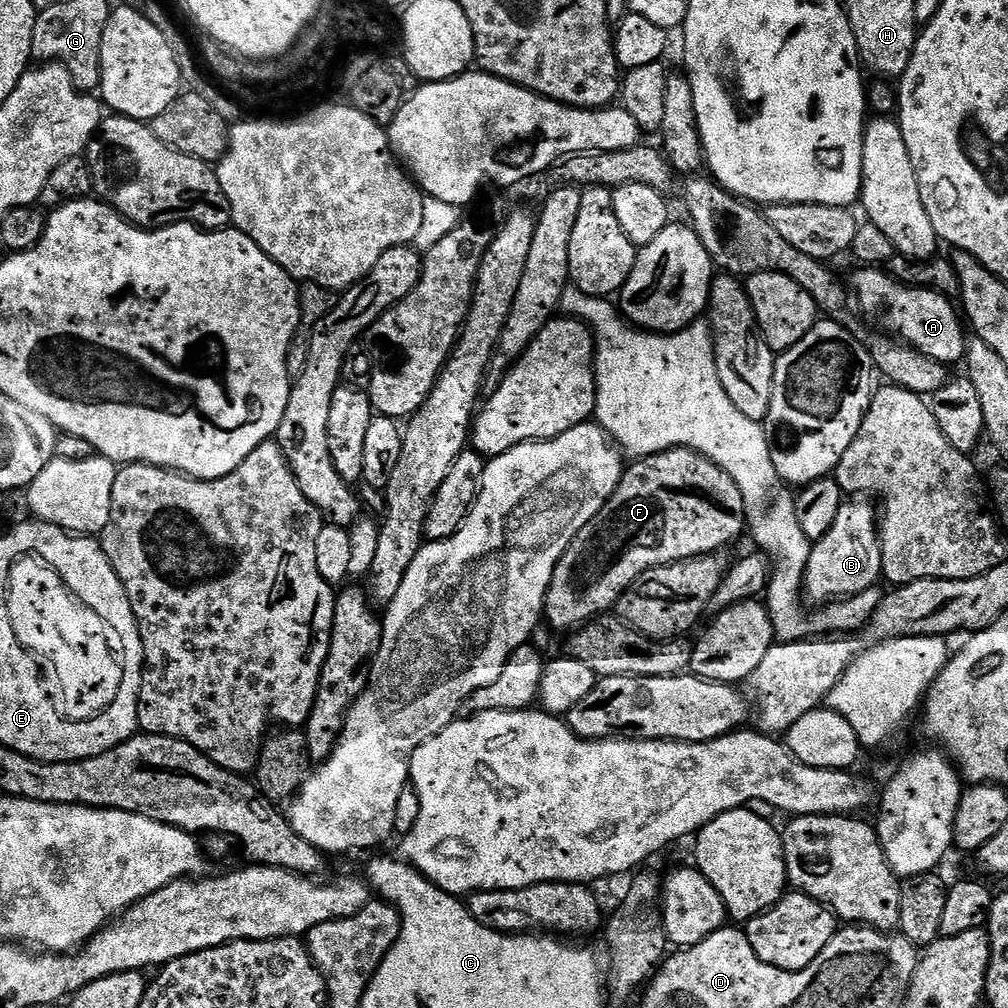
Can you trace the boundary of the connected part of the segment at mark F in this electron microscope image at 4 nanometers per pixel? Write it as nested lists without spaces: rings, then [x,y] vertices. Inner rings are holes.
[[[672,448],[668,452],[659,452],[653,456],[637,459],[625,467],[624,474],[620,477],[620,485],[616,488],[616,493],[608,499],[606,506],[602,506],[602,510],[598,510],[598,514],[594,514],[594,518],[590,518],[590,522],[586,522],[586,526],[582,526],[582,530],[578,530],[578,534],[574,538],[574,542],[570,542],[566,554],[562,554],[562,558],[554,570],[554,578],[550,578],[550,586],[544,599],[543,619],[546,624],[549,624],[552,628],[557,628],[560,632],[565,631],[564,633],[567,633],[569,630],[575,630],[590,620],[611,613],[615,609],[616,601],[620,599],[624,591],[646,570],[663,568],[665,564],[676,564],[680,560],[693,560],[696,556],[711,556],[719,553],[724,550],[720,548],[726,547],[731,540],[739,538],[740,531],[743,528],[745,531],[746,513],[744,511],[742,490],[738,490],[734,478],[730,478],[730,474],[726,474],[714,462],[710,462],[698,452],[690,451],[689,448]]]

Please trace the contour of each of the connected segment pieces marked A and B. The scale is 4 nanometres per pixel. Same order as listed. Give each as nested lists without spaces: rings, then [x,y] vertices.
[[[864,266],[859,270],[861,272],[853,274],[853,285],[851,284],[855,303],[856,300],[860,303],[865,318],[870,323],[877,324],[881,333],[903,340],[905,344],[934,358],[939,364],[953,366],[952,364],[959,365],[963,361],[969,337],[964,336],[965,321],[957,305],[949,297],[938,294],[931,288],[910,288],[907,284],[899,284],[887,271],[876,266]]]
[[[864,496],[847,499],[830,530],[809,549],[803,587],[807,599],[824,604],[835,598],[856,596],[875,587],[883,577],[878,512],[867,500]]]

